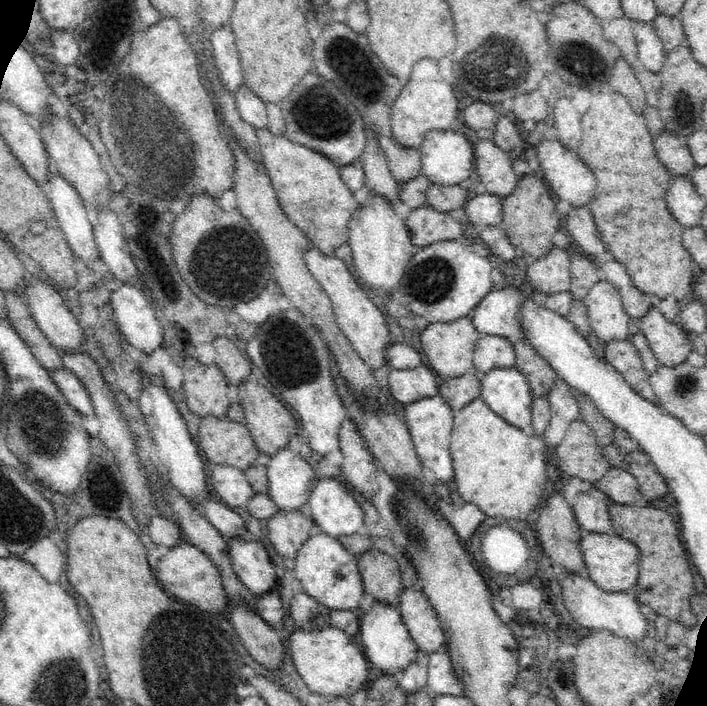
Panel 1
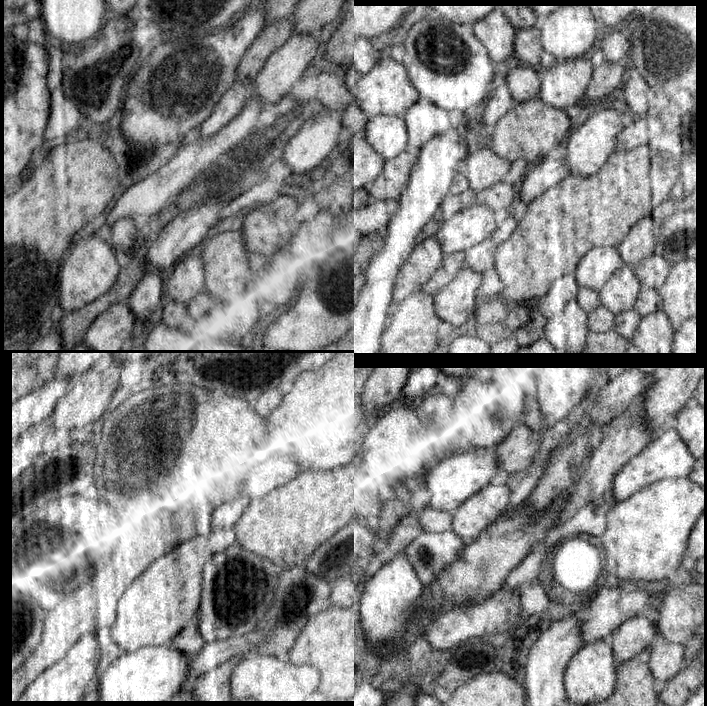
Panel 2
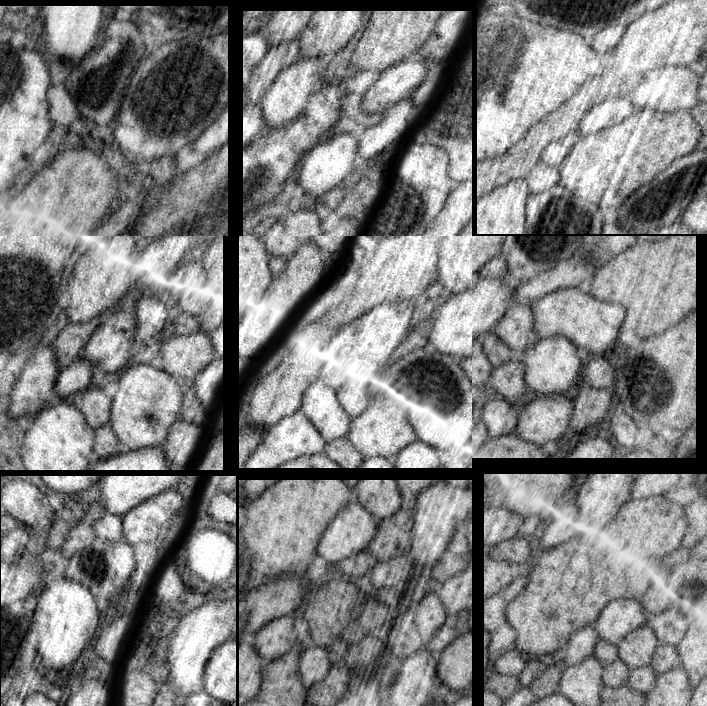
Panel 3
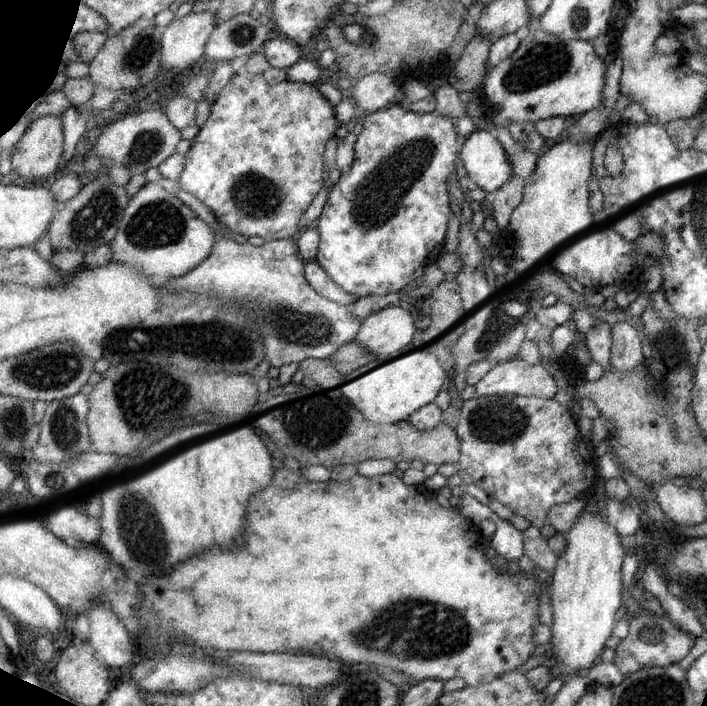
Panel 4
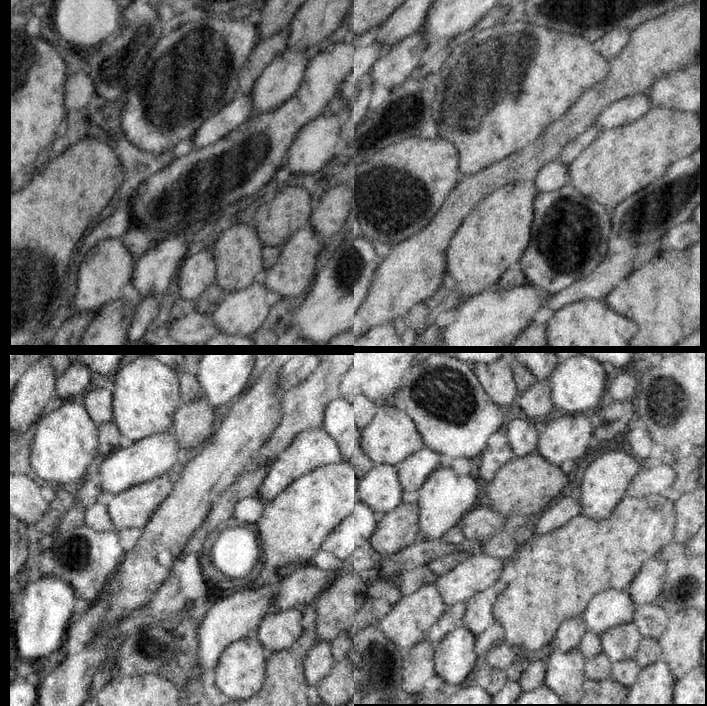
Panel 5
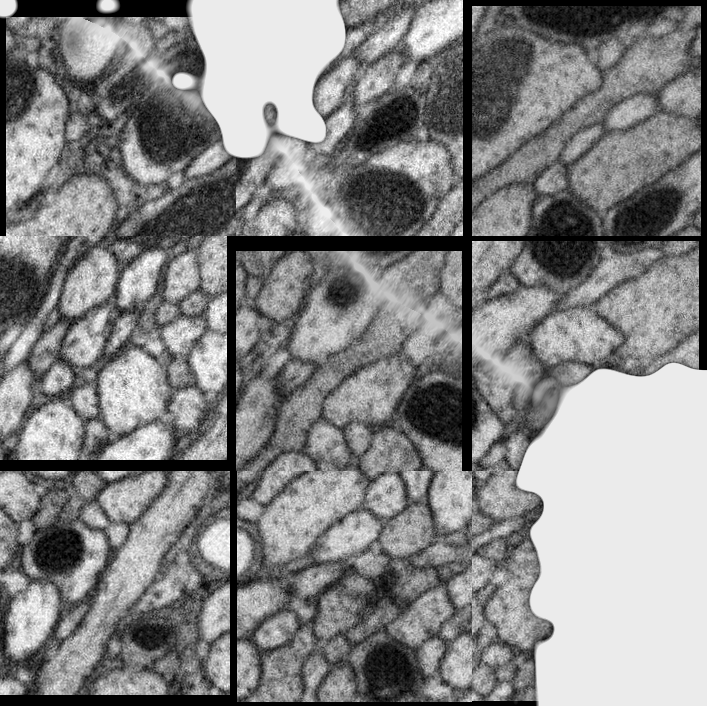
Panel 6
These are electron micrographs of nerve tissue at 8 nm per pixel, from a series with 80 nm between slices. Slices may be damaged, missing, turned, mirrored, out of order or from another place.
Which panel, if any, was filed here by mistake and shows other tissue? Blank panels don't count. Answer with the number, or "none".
4

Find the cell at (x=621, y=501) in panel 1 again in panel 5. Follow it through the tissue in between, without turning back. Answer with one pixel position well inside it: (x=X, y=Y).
(x=318, y=662)

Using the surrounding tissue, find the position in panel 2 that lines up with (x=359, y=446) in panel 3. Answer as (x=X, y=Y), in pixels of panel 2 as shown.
(x=366, y=103)

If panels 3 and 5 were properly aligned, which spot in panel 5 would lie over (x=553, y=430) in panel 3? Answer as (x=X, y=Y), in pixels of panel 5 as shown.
(x=573, y=447)

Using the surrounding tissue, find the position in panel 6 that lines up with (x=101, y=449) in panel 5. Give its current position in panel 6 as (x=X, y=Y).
(x=89, y=441)

